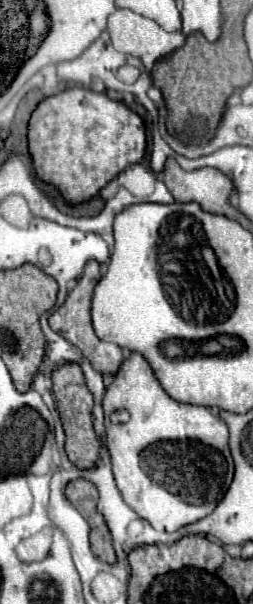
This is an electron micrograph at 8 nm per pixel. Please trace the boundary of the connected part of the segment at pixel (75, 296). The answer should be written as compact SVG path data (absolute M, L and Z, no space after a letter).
M88 262L86 268L84 268L84 276L78 280L76 288L68 294L66 302L56 310L52 312L50 316L50 326L54 332L58 332L60 336L64 336L70 344L78 346L82 350L82 354L90 360L90 364L94 366L96 372L100 374L116 374L122 360L124 360L124 352L122 348L110 344L110 342L102 342L96 334L94 334L94 328L92 328L92 322L90 322L90 300L92 300L92 292L94 292L94 286L98 284L100 280L100 264L98 262Z

